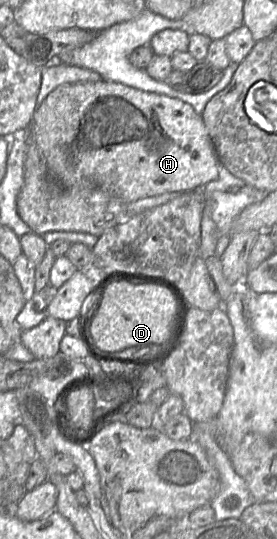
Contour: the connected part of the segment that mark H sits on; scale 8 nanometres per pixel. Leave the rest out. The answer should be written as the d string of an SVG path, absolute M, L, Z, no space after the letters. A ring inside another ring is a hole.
M101 79L94 82L59 85L47 95L39 106L37 106L26 132L28 134L28 145L29 143L35 144L46 162L49 173L63 186L70 189L98 187L121 199L125 203L136 202L142 198L158 196L168 192L186 192L195 189L203 189L206 184L216 180L219 175L219 160L205 128L202 116L197 114L191 105L177 98L146 92L121 83Z

